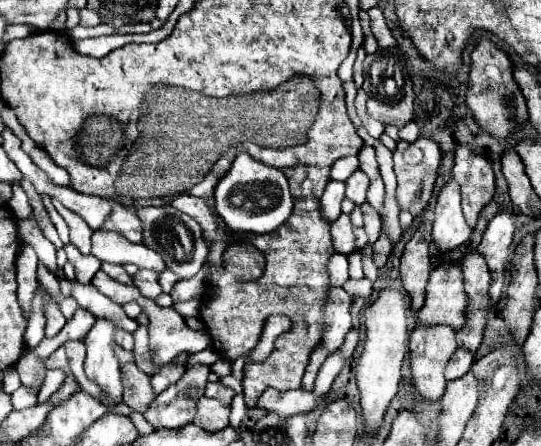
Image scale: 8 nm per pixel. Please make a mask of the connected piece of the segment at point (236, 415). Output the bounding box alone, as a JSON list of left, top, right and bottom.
[229,393,248,428]

